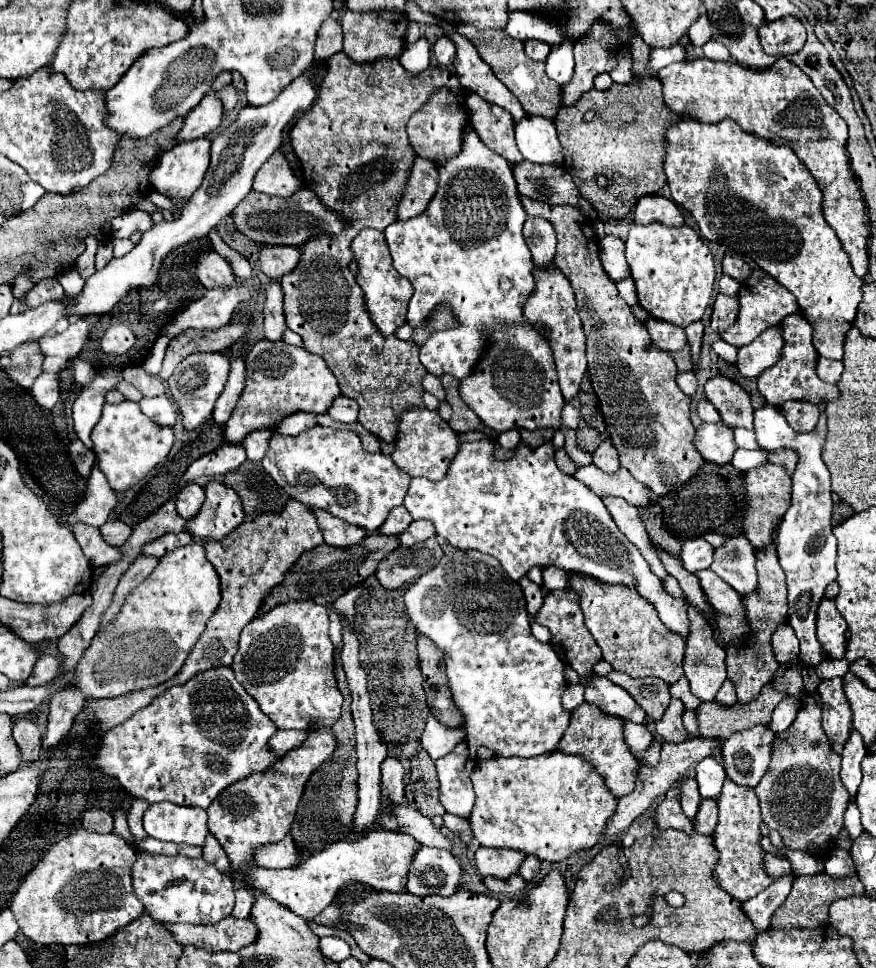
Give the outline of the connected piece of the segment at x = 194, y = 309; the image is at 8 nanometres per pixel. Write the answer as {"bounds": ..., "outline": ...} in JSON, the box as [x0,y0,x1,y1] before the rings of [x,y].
{"bounds":[144,284,250,374],"outline":[[[238,284],[236,288],[230,288],[230,290],[224,290],[224,288],[222,288],[222,290],[206,290],[206,294],[204,294],[200,300],[196,300],[196,302],[188,304],[186,308],[182,308],[180,312],[176,312],[174,320],[166,326],[164,334],[156,340],[154,348],[150,350],[150,354],[148,354],[146,362],[144,362],[144,370],[146,370],[148,374],[158,374],[158,372],[160,372],[160,366],[162,366],[164,350],[166,350],[168,342],[170,342],[174,336],[178,336],[180,332],[190,330],[190,328],[194,328],[194,330],[216,330],[216,328],[222,328],[224,324],[230,322],[230,318],[232,318],[234,310],[238,308],[238,304],[244,302],[244,300],[248,300],[248,298],[250,298],[250,292],[248,292],[244,286],[240,286],[240,284]]]}

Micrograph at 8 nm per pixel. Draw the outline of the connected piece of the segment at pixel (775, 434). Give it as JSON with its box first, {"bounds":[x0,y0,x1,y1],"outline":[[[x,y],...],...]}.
{"bounds":[754,406,836,666],"outline":[[[764,406],[754,412],[754,432],[762,450],[790,448],[798,454],[798,464],[792,476],[792,500],[778,530],[776,550],[780,564],[788,580],[788,624],[794,628],[800,640],[800,658],[808,666],[816,666],[822,656],[822,646],[816,638],[818,604],[824,598],[824,590],[836,580],[836,536],[832,534],[832,498],[830,498],[830,472],[822,460],[822,448],[828,436],[826,412],[820,412],[820,420],[812,432],[796,432],[784,424],[784,416],[776,406]]]}

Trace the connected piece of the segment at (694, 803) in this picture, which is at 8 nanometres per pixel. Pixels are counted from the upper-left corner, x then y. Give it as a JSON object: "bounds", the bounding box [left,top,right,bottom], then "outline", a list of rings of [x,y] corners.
{"bounds":[680,778,702,820],"outline":[[[688,778],[688,780],[682,782],[680,800],[682,800],[682,810],[684,810],[684,814],[686,814],[690,820],[694,820],[694,816],[698,814],[698,808],[700,808],[700,800],[702,800],[702,796],[700,796],[700,792],[698,792],[696,780]]]}

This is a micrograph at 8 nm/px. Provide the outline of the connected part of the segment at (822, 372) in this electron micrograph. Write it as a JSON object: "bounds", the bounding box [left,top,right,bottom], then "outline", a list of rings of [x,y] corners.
{"bounds":[818,358,842,384],"outline":[[[820,358],[818,360],[818,378],[824,380],[824,382],[830,382],[830,384],[836,384],[842,376],[842,362],[840,360],[828,360],[828,358]]]}

